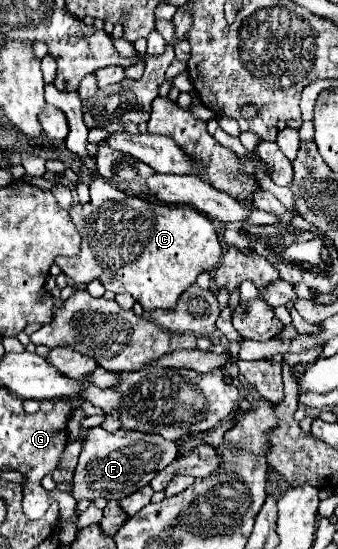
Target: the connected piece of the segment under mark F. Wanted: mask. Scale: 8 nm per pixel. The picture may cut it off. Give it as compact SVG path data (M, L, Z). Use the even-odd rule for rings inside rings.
M99 426L91 428L85 434L85 446L75 468L71 494L75 500L121 500L147 486L157 472L175 460L177 450L177 442L169 442L161 434L135 430L117 430L109 434Z

